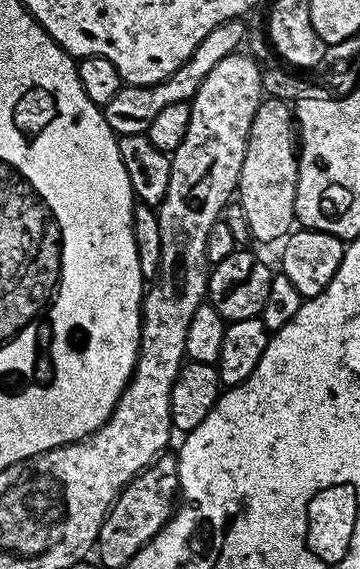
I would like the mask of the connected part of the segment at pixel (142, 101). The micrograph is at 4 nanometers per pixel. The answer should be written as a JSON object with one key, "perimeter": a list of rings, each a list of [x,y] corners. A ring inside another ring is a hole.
{"perimeter":[[[236,19],[213,27],[213,31],[209,31],[209,35],[201,39],[197,51],[189,55],[187,62],[177,67],[177,71],[173,71],[173,75],[169,75],[161,83],[156,85],[124,84],[123,88],[117,91],[117,95],[113,95],[113,99],[109,99],[109,103],[102,106],[103,117],[109,123],[109,127],[119,137],[128,137],[138,133],[146,134],[147,128],[153,124],[153,119],[157,119],[157,115],[161,115],[165,107],[173,107],[173,103],[189,103],[193,100],[197,91],[201,91],[201,83],[205,83],[209,71],[213,71],[213,67],[217,67],[221,59],[225,59],[240,48],[239,44],[242,43],[243,36],[247,33],[245,22],[246,20]]]}

